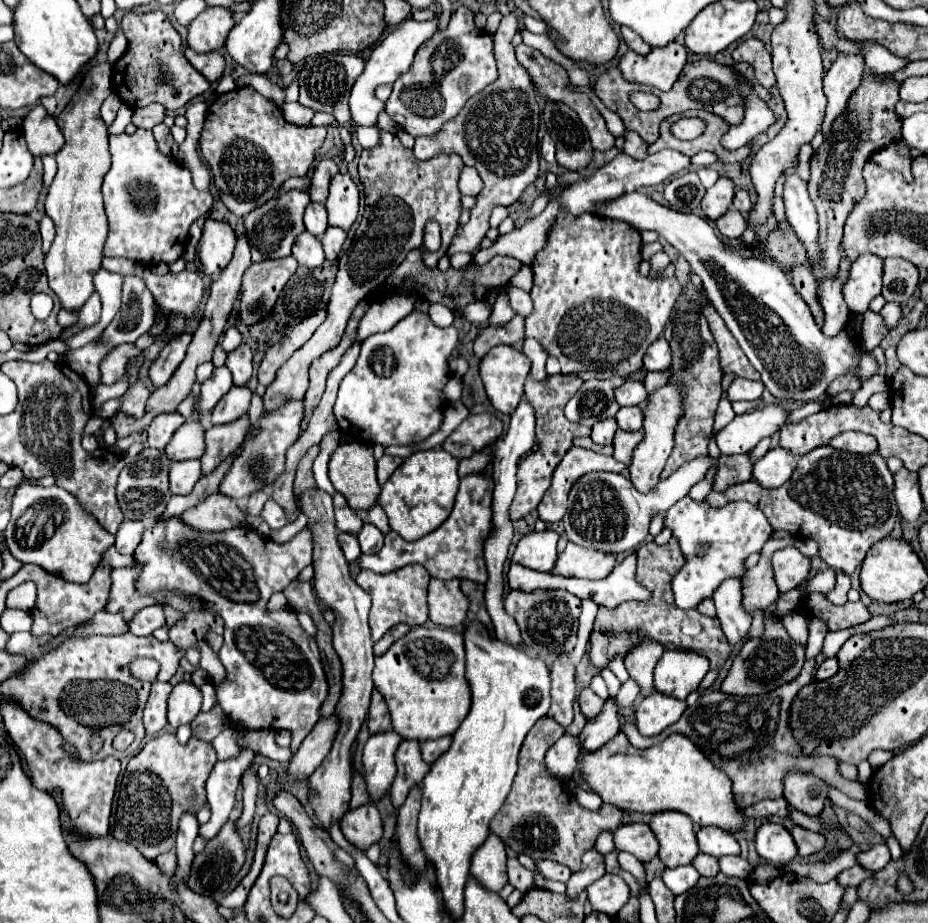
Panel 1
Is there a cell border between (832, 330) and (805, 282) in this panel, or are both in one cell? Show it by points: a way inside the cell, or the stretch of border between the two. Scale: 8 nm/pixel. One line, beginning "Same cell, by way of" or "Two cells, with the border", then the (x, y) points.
Two cells, with the border (817, 278), (817, 296), (824, 310), (824, 326), (821, 329)

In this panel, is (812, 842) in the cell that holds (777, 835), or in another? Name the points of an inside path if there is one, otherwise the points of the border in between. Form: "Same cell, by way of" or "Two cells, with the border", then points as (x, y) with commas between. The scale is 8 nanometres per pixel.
Two cells, with the border (767, 820), (782, 824), (789, 830), (796, 842), (798, 857)

